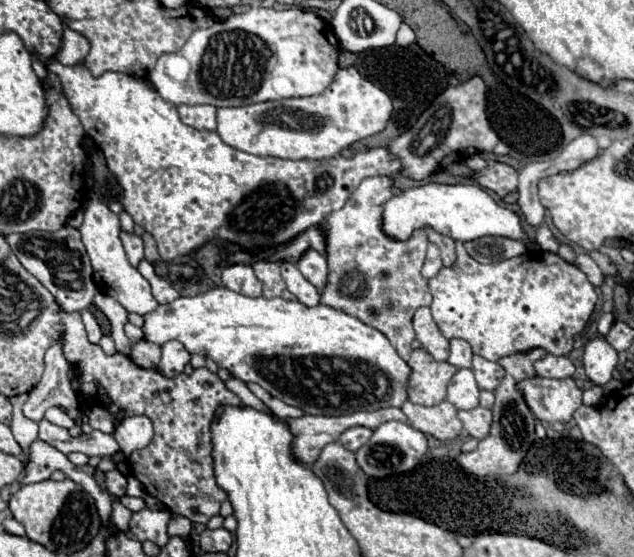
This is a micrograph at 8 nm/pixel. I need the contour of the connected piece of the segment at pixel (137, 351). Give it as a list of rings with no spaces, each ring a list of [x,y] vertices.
[[[139,340],[139,342],[133,344],[131,358],[143,368],[155,368],[159,364],[159,358],[161,358],[161,348],[153,342]]]

